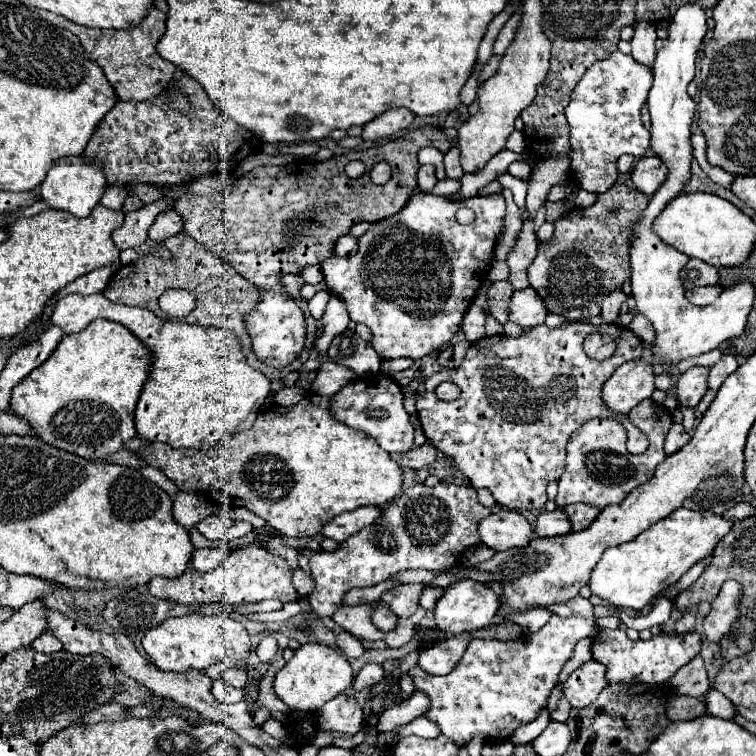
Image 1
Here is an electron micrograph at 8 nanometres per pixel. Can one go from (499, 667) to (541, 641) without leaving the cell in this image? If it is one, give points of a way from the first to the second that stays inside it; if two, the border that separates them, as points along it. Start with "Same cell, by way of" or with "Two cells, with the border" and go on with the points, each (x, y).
Same cell, by way of (526, 672), (544, 652)

